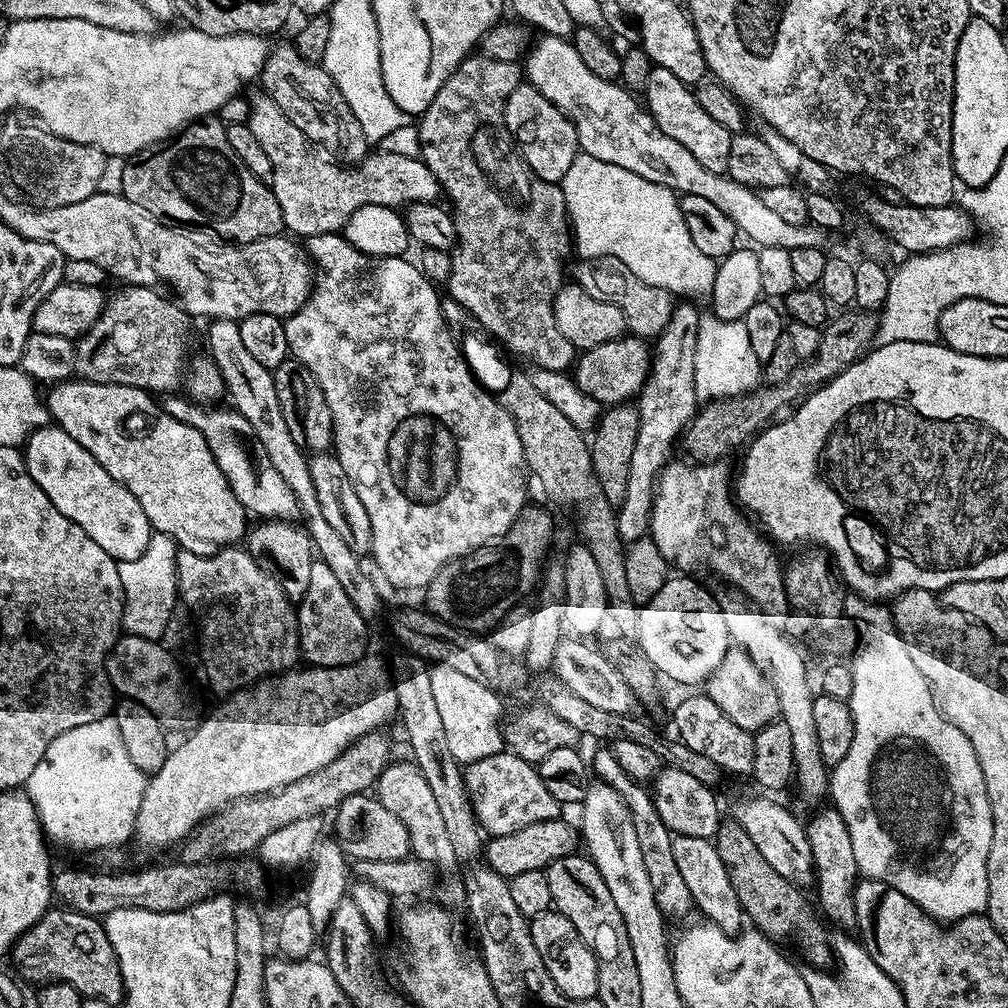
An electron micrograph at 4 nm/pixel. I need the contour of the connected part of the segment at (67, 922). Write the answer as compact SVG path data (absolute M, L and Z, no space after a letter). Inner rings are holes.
M53 907L26 933L26 938L12 945L10 957L15 971L33 986L69 984L84 998L105 1000L109 1006L119 1005L124 998L124 979L114 946L110 946L107 938L92 940L91 924L93 917Z

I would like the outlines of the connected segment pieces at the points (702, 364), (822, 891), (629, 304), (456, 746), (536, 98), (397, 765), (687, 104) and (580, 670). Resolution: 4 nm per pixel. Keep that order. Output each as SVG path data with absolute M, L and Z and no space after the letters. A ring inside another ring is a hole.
M708 314L701 319L700 331L703 339L708 339L708 344L697 343L694 354L694 390L697 401L728 400L731 396L741 396L761 387L762 362L750 346L750 334L743 319L719 320L715 314Z
M835 806L827 807L818 809L813 814L812 821L807 821L806 824L815 868L814 889L816 888L816 896L820 899L819 911L822 916L824 911L823 919L829 925L837 924L840 930L852 930L856 927L854 890L860 876L860 867L854 858L854 842L842 814Z
M584 258L576 268L575 283L580 285L594 298L604 303L612 303L625 318L625 326L629 333L636 336L655 338L660 335L666 322L670 322L670 314L674 307L672 293L658 286L650 286L642 282L620 260L611 258Z
M433 663L430 668L430 690L434 690L434 702L438 705L438 715L446 730L446 746L450 746L450 754L454 754L460 765L467 766L505 751L500 720L502 700L482 679L475 680L448 665Z
M522 82L510 94L504 103L504 121L508 127L520 156L536 173L551 184L557 183L570 170L570 162L578 154L580 143L576 137L576 128L558 106L551 104L538 89L527 82Z
M392 762L385 768L374 789L376 799L396 815L406 826L412 842L411 855L419 860L425 860L443 870L457 863L454 846L450 843L446 831L446 821L438 810L438 802L434 799L434 790L430 790L430 782L422 774L422 770L414 762Z
M652 67L650 80L642 96L657 126L666 134L670 134L670 138L682 142L682 146L686 146L686 150L690 150L694 158L698 158L698 162L716 166L719 160L721 163L725 159L725 149L715 144L715 140L725 139L724 129L716 127L714 118L710 118L710 114L706 114L702 106L698 106L695 91L689 85L683 84L675 74L670 74L670 70Z
M572 636L563 637L558 642L554 658L555 677L576 696L599 710L618 715L637 715L642 705L640 699L630 689L626 678L622 677L618 668L601 649L598 651L586 644L589 643Z

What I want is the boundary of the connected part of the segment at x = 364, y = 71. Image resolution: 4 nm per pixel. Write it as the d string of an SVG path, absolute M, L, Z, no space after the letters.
M352 13L351 16L336 16L336 28L329 28L330 40L324 49L322 66L330 74L334 86L346 100L346 104L358 120L362 131L370 142L384 140L392 136L400 127L406 123L404 111L394 106L394 98L386 94L386 82L382 82L382 62L380 61L380 35L378 34L378 22L368 20L368 16L361 16L360 13Z

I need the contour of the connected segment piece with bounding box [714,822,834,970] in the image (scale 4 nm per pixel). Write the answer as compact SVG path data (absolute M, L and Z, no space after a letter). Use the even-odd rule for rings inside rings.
M735 822L721 823L720 831L714 837L714 843L726 866L726 874L730 874L730 882L738 894L740 905L744 907L745 917L751 923L753 920L756 923L753 925L769 938L792 936L796 932L797 942L804 947L805 958L812 963L809 965L816 970L827 969L828 963L831 965L834 960L830 938L824 934L825 925L818 919L814 908L812 913L807 898L803 896L805 893L786 878L782 878L782 875L762 858L762 854L758 852L758 848L754 846L754 842L750 840L750 835L746 834L742 825Z

